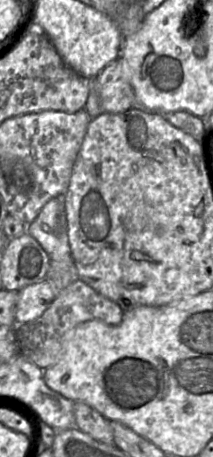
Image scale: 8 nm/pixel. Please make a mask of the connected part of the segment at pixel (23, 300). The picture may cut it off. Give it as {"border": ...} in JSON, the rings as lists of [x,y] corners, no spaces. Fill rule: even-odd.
{"border":[[[47,280],[28,285],[18,291],[18,294],[16,324],[24,324],[40,317],[57,296]]]}

